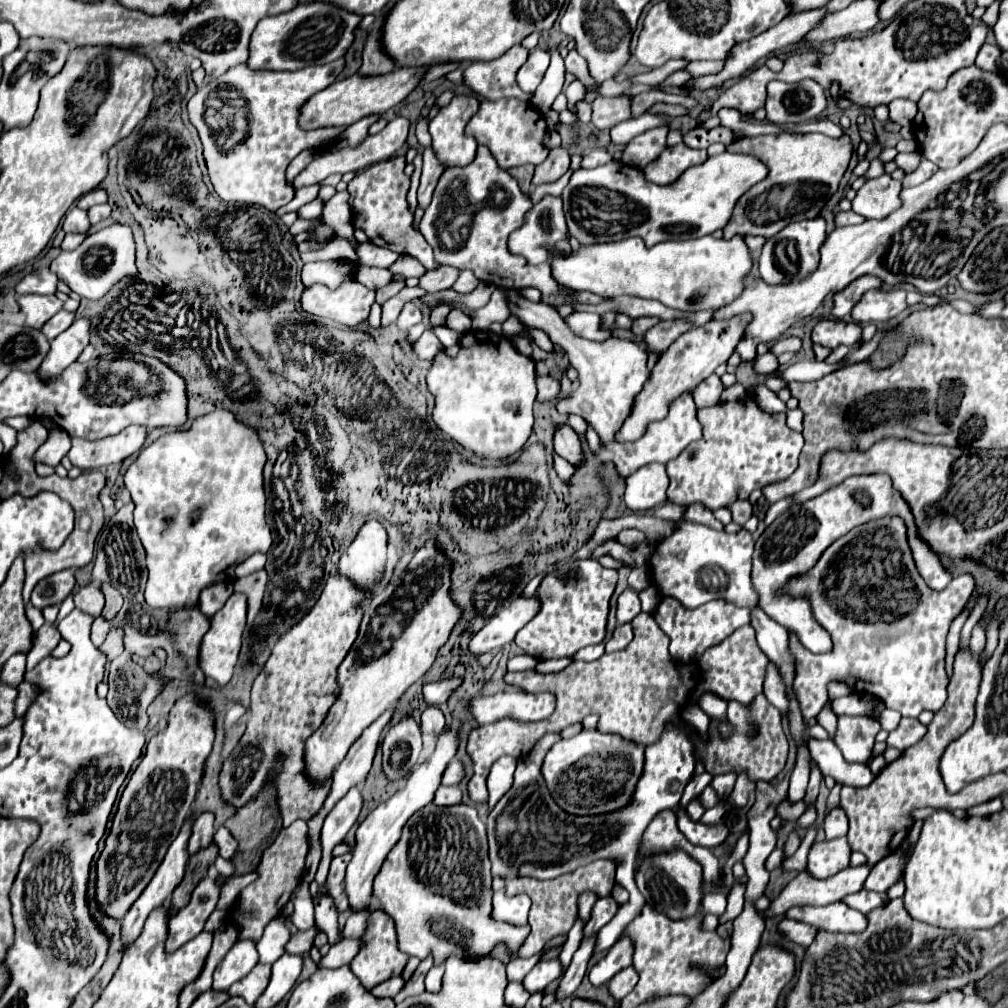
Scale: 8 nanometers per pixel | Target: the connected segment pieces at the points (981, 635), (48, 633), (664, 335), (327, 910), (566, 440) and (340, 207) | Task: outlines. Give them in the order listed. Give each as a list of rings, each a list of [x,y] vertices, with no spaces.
[[[979,621],[973,628],[970,638],[969,648],[973,655],[979,655],[986,645],[986,633],[982,627],[982,622]]]
[[[44,624],[33,636],[33,646],[30,651],[48,651],[48,655],[54,650],[61,639],[61,634],[55,624]]]
[[[677,319],[677,321],[659,321],[655,327],[651,327],[645,333],[645,341],[643,347],[647,353],[665,353],[669,349],[669,345],[683,335],[687,329],[691,327],[689,321]]]
[[[325,893],[325,897],[321,897],[321,901],[315,901],[315,923],[317,927],[321,927],[327,937],[329,943],[333,945],[333,941],[339,941],[339,927],[337,927],[337,911],[333,905],[333,899]]]
[[[561,423],[555,427],[555,435],[553,435],[553,443],[555,443],[555,451],[565,457],[571,465],[579,463],[581,461],[581,443],[579,443],[579,437],[577,433],[567,425],[567,423]]]
[[[341,191],[341,193],[333,195],[333,197],[325,203],[325,209],[323,209],[323,219],[325,219],[325,223],[331,225],[337,235],[349,239],[355,250],[358,242],[353,236],[354,229],[351,223],[349,223],[349,217],[351,217],[351,207],[349,207],[349,193],[347,193],[347,191]]]

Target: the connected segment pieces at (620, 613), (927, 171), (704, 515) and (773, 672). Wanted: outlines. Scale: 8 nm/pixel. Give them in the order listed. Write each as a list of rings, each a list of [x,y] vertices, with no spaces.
[[[625,589],[617,601],[617,621],[629,623],[641,611],[641,601],[633,589]]]
[[[921,159],[919,167],[917,167],[915,171],[911,171],[909,175],[905,175],[905,179],[903,179],[903,187],[919,185],[919,183],[927,181],[927,179],[929,179],[933,173],[937,173],[937,171],[939,171],[939,167],[937,167],[933,161],[929,161],[929,159]]]
[[[693,503],[693,505],[687,505],[687,507],[685,507],[683,521],[695,521],[695,523],[707,525],[707,527],[717,529],[717,531],[721,531],[721,529],[723,529],[723,525],[715,521],[715,517],[713,517],[713,513],[711,513],[711,511],[709,511],[709,509],[705,509],[703,505],[697,505],[697,503]]]
[[[769,661],[769,665],[767,665],[767,675],[765,675],[765,683],[763,683],[763,693],[765,693],[765,697],[769,699],[769,703],[775,705],[775,707],[781,711],[783,719],[787,721],[789,699],[787,699],[787,693],[785,693],[785,685],[783,685],[783,683],[785,683],[785,681],[783,681],[783,677],[779,675],[775,663]]]

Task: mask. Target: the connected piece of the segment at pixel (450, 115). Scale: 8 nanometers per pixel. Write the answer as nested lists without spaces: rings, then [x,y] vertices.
[[[455,95],[453,101],[443,107],[435,119],[431,119],[431,147],[445,171],[465,167],[475,159],[477,143],[473,137],[465,135],[465,125],[477,113],[477,109],[479,101],[475,97]]]

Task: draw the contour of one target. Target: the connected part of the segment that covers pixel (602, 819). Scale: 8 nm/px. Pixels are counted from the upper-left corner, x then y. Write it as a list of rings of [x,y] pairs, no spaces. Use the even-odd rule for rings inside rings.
[[[665,729],[661,741],[645,747],[645,767],[635,785],[633,799],[617,811],[611,811],[605,815],[593,815],[593,817],[577,817],[577,815],[563,811],[551,799],[547,787],[545,787],[545,781],[541,777],[541,761],[545,757],[545,753],[549,751],[549,747],[559,739],[561,737],[557,733],[545,735],[541,741],[537,741],[537,745],[529,751],[529,755],[525,755],[517,761],[517,779],[513,783],[513,789],[507,791],[499,799],[499,803],[493,807],[493,811],[489,813],[487,837],[489,837],[489,859],[493,863],[491,871],[493,871],[493,875],[499,875],[503,879],[509,875],[517,875],[517,877],[521,875],[521,877],[533,877],[533,879],[555,879],[559,875],[573,873],[575,869],[589,865],[597,859],[615,859],[617,861],[617,881],[629,892],[629,901],[619,905],[615,917],[599,929],[595,949],[593,949],[593,953],[599,953],[599,951],[609,949],[613,945],[613,941],[623,935],[625,927],[637,915],[641,915],[645,899],[641,897],[635,879],[633,879],[633,867],[635,867],[635,857],[637,857],[637,849],[641,843],[641,835],[659,811],[675,809],[679,830],[693,845],[713,849],[727,839],[730,831],[725,824],[705,825],[693,822],[686,810],[679,807],[683,789],[689,783],[689,779],[693,777],[693,769],[695,769],[693,745],[689,745],[689,737],[685,731]],[[529,785],[533,785],[533,791],[527,793],[525,787],[529,787]],[[505,807],[519,807],[525,813],[525,819],[521,819],[523,823],[517,821],[519,835],[515,833],[509,837],[509,847],[505,847],[505,833],[497,835],[497,817],[505,813]]]

